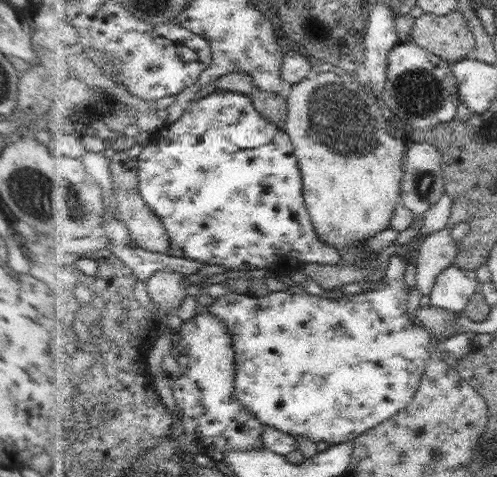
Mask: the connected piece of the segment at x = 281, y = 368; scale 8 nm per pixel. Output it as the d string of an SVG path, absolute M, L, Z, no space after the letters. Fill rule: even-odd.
M394 255L386 271L386 276L384 276L384 285L368 292L359 289L349 290L342 299L326 298L326 296L314 295L308 291L301 295L290 294L288 291L276 291L270 292L269 295L264 297L230 292L212 304L209 308L223 319L235 337L238 356L238 381L236 381L236 386L238 386L238 397L240 402L243 402L244 407L256 412L263 425L277 427L297 438L308 437L316 443L326 441L330 443L330 446L354 442L367 433L368 430L375 429L379 425L383 425L384 422L395 418L404 410L408 410L423 384L423 376L427 372L428 365L430 365L432 353L437 350L437 344L439 343L439 338L432 334L427 326L423 323L420 323L420 325L414 324L410 314L408 314L408 298L410 298L406 284L408 263L410 263L409 258Z

